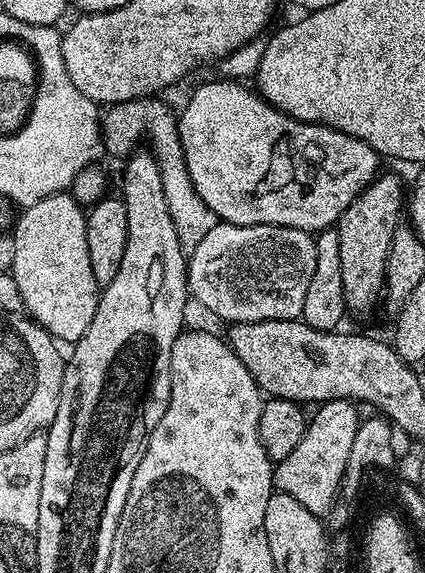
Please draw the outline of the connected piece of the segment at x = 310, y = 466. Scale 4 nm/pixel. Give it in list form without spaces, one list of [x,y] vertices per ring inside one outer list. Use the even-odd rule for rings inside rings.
[[[330,400],[319,407],[316,415],[304,427],[302,440],[290,456],[275,463],[272,472],[273,487],[286,496],[294,496],[298,504],[310,508],[310,512],[326,516],[331,511],[335,496],[342,484],[350,452],[354,448],[354,436],[362,421],[357,403],[348,400]]]

